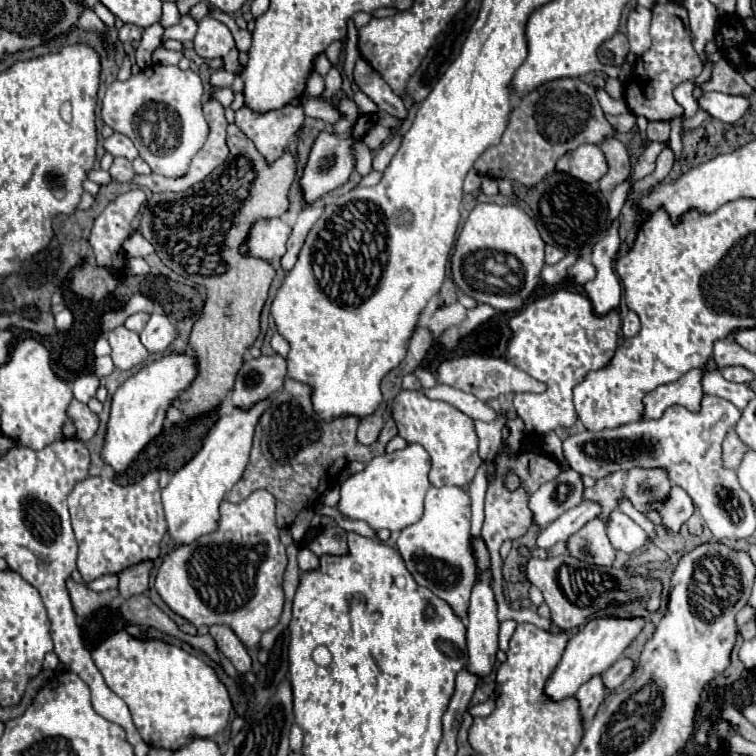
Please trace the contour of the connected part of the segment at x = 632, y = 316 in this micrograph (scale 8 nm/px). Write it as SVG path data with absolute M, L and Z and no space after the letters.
M630 311L630 313L622 319L622 333L624 333L624 337L634 337L638 331L640 331L640 321L638 321L636 313Z

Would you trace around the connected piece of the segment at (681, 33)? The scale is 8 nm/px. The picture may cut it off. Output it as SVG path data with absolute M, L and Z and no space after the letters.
M676 1L656 3L652 7L650 35L652 47L638 57L638 61L632 67L632 73L622 83L624 101L634 115L642 115L648 121L672 121L684 115L684 109L674 101L672 91L680 83L698 77L704 68L692 45L688 12L684 5L678 5Z

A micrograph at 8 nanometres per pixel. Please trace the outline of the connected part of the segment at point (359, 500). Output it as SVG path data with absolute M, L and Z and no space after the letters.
M406 445L400 451L374 457L364 471L350 475L340 489L338 509L350 519L362 519L372 529L402 531L422 517L424 495L430 489L430 457L422 445Z

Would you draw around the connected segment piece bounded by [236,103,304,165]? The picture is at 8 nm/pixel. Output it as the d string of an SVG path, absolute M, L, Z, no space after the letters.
M286 105L264 115L242 107L236 111L238 129L258 147L268 165L272 165L288 147L296 129L304 121L304 105Z

